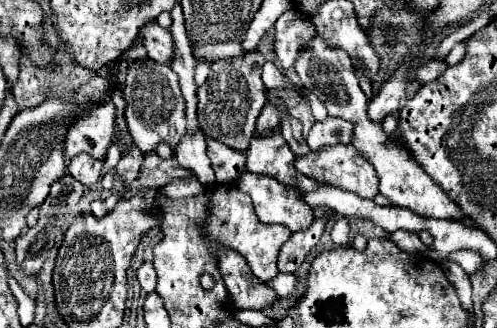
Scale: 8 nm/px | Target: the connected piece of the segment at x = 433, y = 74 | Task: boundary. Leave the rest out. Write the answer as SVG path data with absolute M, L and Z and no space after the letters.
M428 61L424 65L420 65L416 71L414 71L414 79L420 83L420 85L426 85L434 79L438 79L447 65L444 61Z

